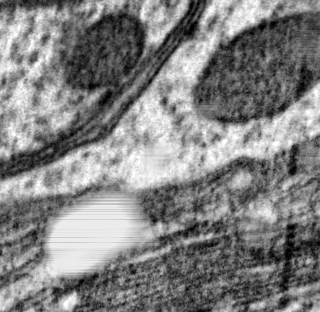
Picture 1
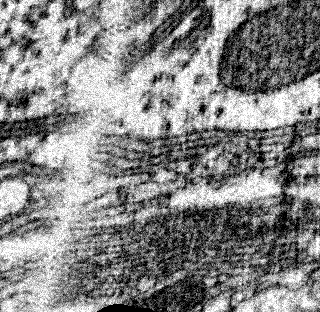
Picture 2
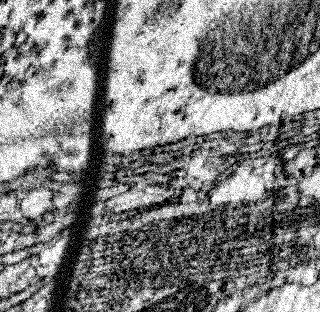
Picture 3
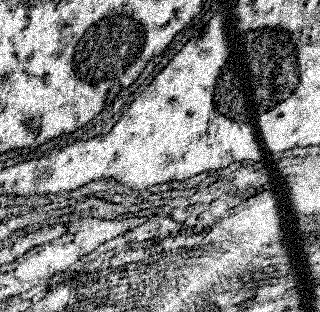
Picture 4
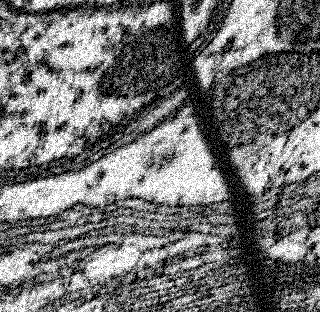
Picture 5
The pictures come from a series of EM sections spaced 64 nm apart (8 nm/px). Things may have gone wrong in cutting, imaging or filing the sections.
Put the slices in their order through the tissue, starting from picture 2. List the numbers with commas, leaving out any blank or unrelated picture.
2, 3, 4, 1, 5

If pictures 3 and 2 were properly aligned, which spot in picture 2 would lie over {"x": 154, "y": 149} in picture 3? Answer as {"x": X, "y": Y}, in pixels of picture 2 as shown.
{"x": 172, "y": 145}

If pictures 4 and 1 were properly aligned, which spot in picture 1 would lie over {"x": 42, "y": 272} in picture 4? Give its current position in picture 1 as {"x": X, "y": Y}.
{"x": 52, "y": 275}

